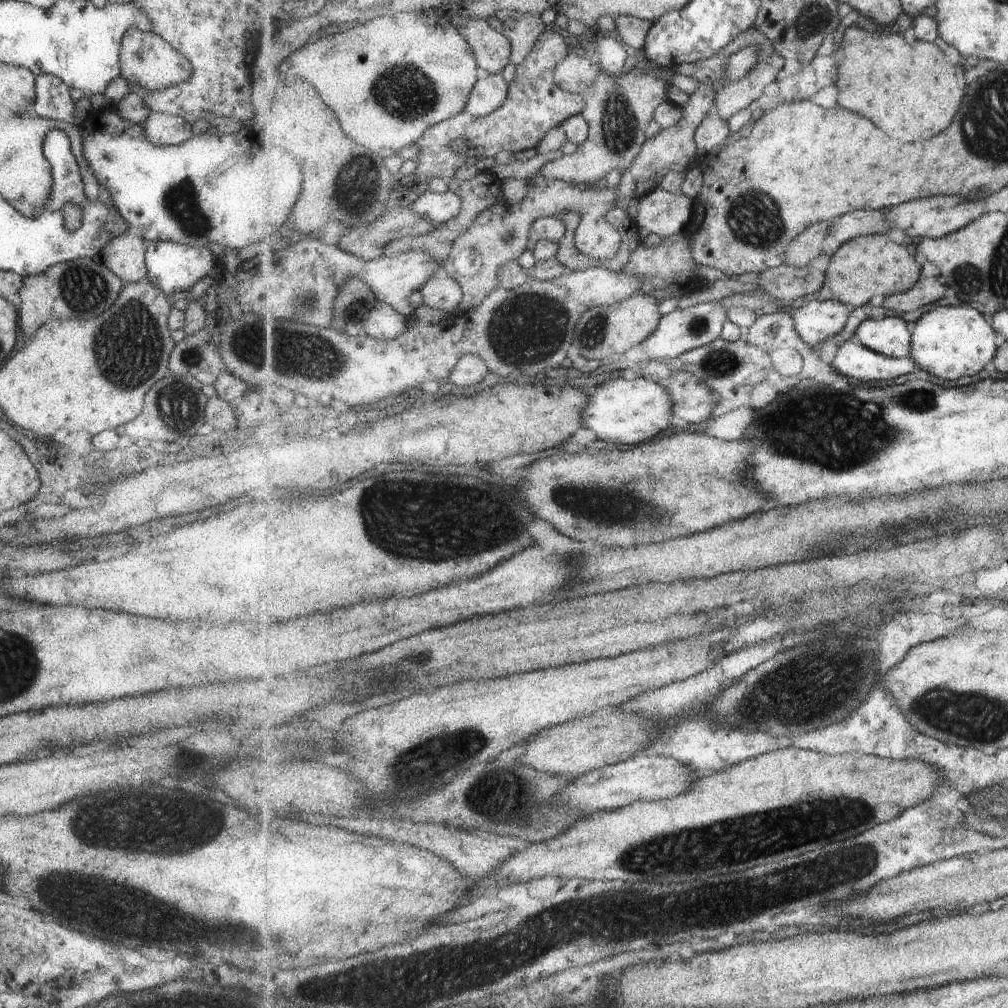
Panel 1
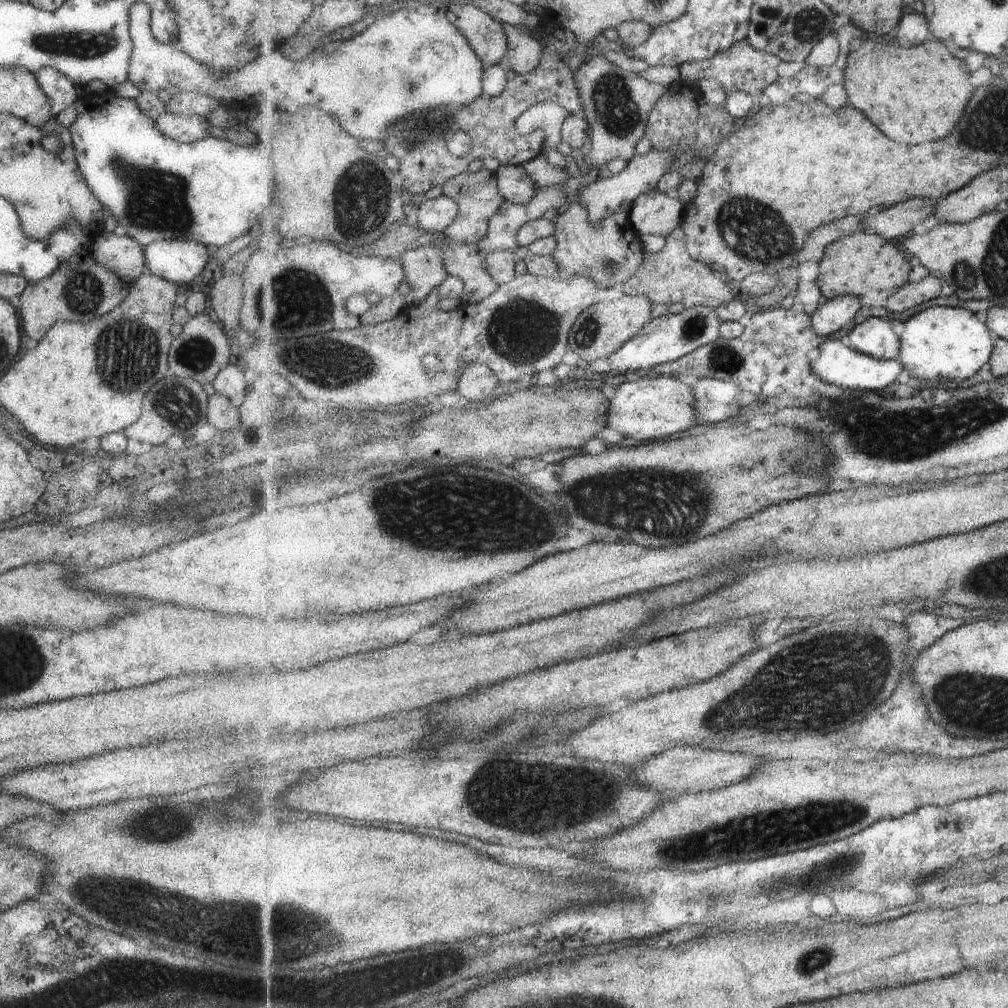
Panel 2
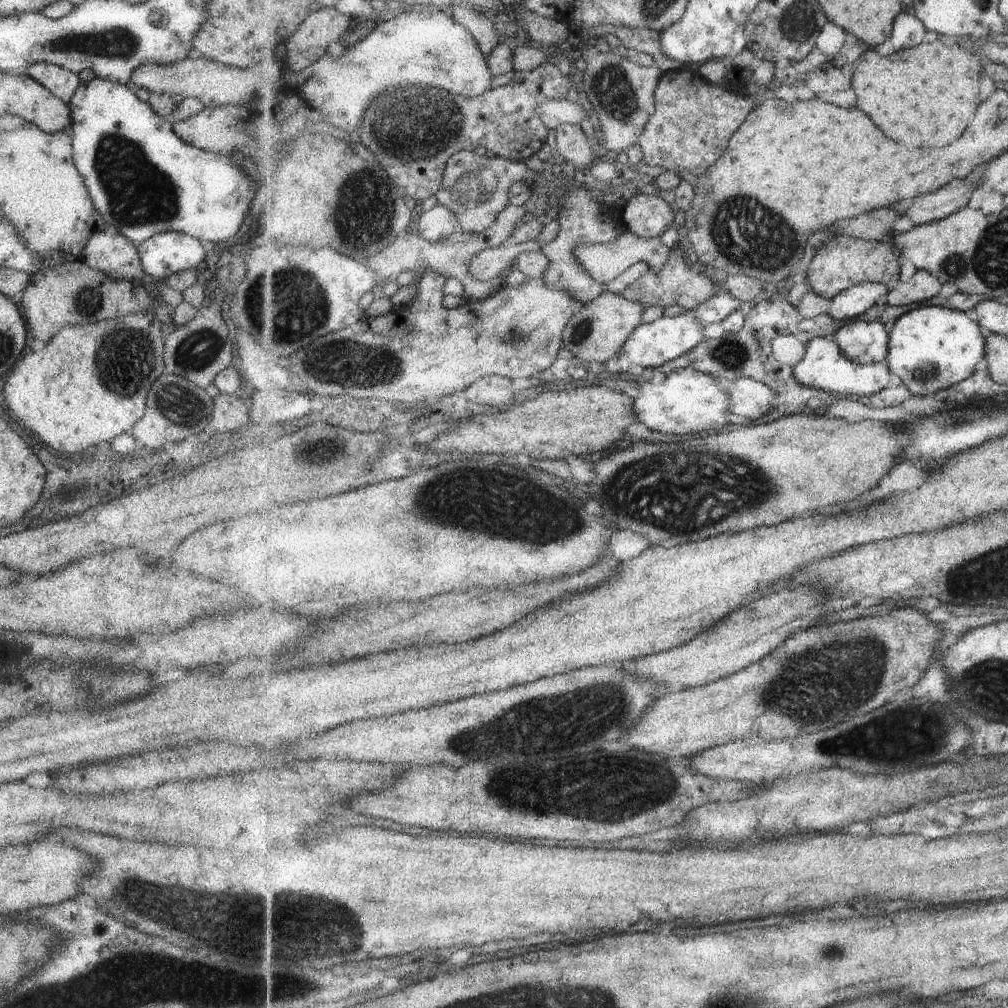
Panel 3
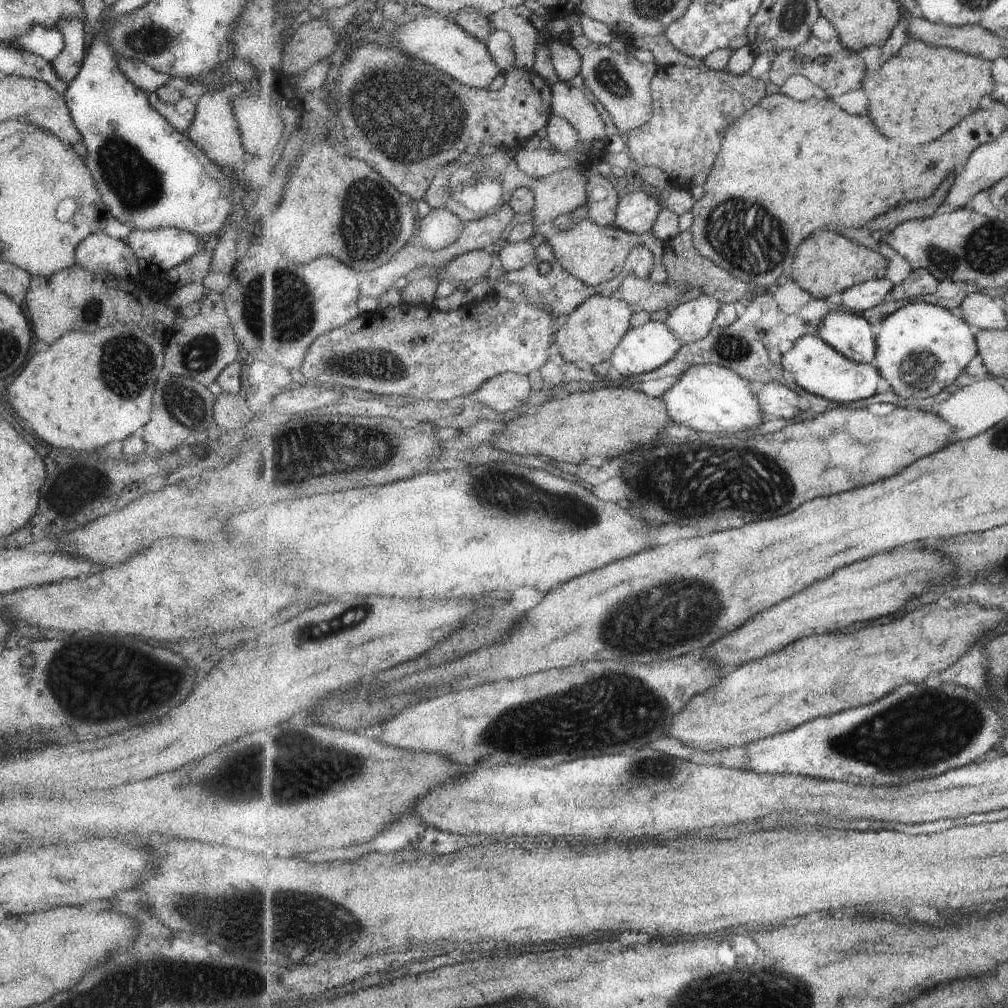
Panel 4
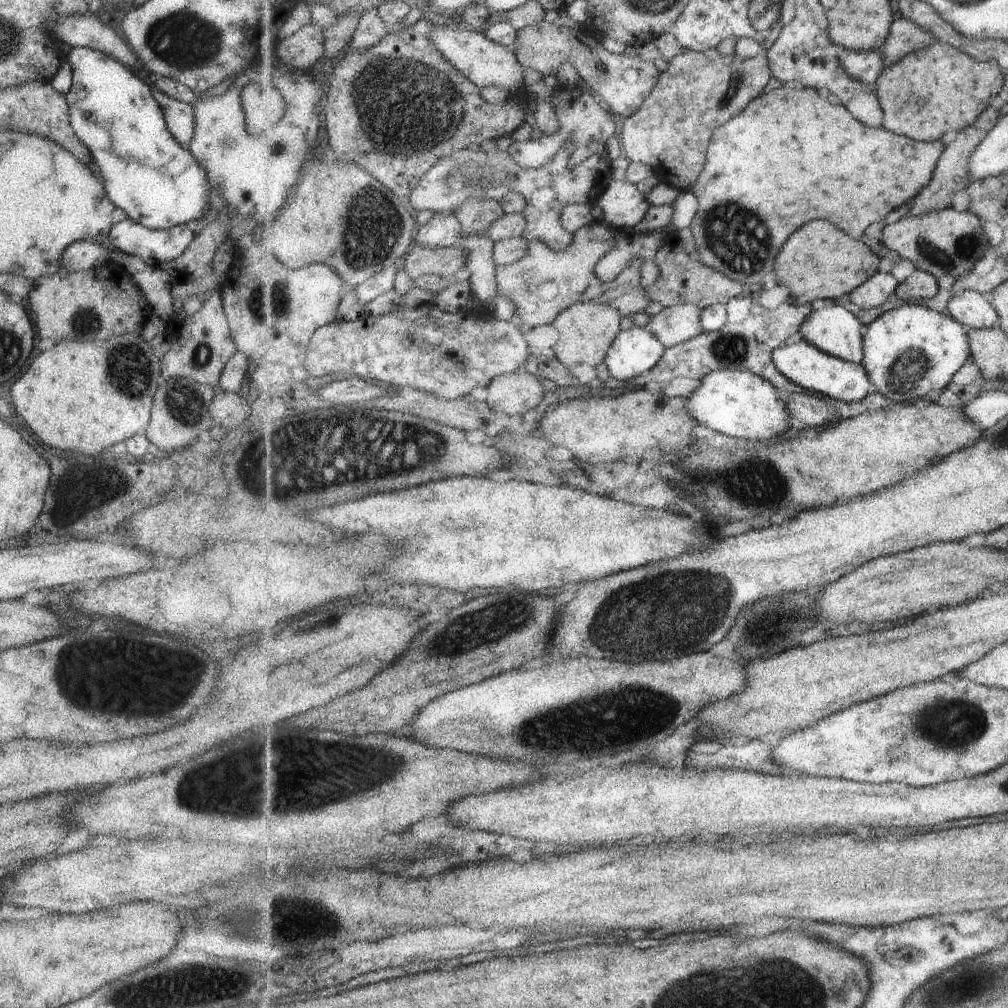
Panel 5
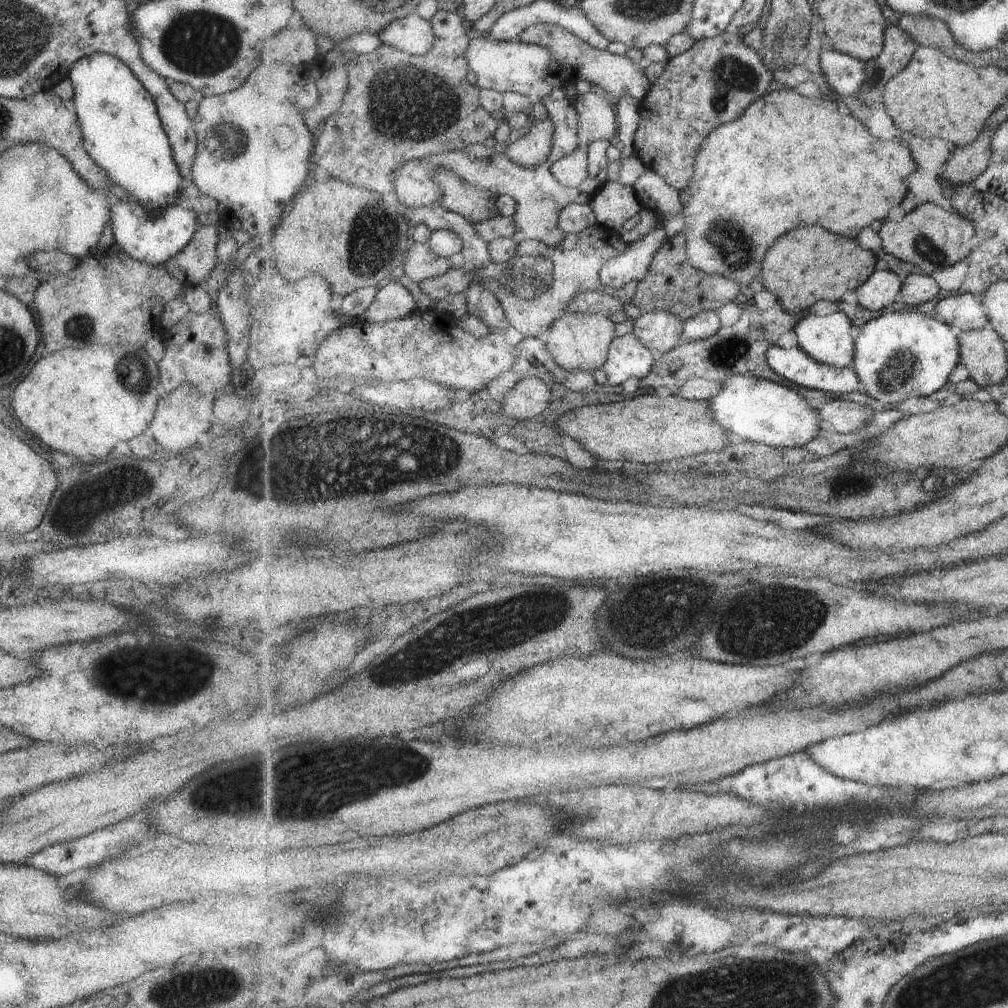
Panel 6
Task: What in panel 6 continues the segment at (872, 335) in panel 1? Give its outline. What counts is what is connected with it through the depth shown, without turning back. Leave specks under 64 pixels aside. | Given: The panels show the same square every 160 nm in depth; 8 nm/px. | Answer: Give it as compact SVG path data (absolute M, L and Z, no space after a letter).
M841 311L831 316L817 316L811 314L797 324L797 346L803 349L814 361L819 364L833 365L835 368L854 368L856 356L855 337L851 337L851 328L854 328L849 317Z

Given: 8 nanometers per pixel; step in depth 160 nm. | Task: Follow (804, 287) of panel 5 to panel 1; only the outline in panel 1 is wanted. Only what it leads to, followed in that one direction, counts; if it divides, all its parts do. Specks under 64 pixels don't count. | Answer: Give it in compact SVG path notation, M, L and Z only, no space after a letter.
M867 235L842 244L837 252L830 257L828 268L825 271L824 288L829 292L831 298L844 302L851 308L857 308L871 302L871 298L877 294L888 297L889 294L904 293L911 290L919 282L919 270L921 270L921 265L918 264L913 254L905 248L903 240L893 235Z

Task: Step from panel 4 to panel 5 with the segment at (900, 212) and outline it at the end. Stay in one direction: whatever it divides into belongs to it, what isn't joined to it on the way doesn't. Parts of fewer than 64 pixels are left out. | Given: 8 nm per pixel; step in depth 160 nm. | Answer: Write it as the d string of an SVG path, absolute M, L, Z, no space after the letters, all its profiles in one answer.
M989 107L985 112L982 112L982 123L976 123L975 126L959 132L959 136L947 144L945 152L941 155L939 163L937 163L936 170L932 176L932 182L929 186L925 187L919 195L914 196L914 203L910 208L907 215L915 216L925 213L940 211L948 209L952 206L953 199L958 192L967 189L971 183L969 172L969 161L971 155L977 150L977 147L983 142L990 130L990 126L994 125L1000 118L999 109Z

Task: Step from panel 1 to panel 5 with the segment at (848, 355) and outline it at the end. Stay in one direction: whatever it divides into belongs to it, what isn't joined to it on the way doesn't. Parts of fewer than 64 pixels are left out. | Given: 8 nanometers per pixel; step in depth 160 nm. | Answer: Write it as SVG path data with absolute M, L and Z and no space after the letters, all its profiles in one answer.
M805 339L794 345L779 347L773 351L772 359L789 380L821 396L827 395L847 402L860 401L869 396L872 380L863 364L850 363L831 356Z

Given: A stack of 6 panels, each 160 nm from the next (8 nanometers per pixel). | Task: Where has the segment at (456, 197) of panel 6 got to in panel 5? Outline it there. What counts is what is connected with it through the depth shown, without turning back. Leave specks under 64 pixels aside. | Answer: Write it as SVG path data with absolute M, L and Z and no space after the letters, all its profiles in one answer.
M469 199L456 208L453 214L462 222L465 235L485 235L490 226L506 214L502 201L491 199Z

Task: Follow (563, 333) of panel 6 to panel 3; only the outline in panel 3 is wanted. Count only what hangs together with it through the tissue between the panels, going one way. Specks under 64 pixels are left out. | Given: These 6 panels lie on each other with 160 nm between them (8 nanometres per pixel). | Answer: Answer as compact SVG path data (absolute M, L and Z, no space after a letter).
M614 292L600 294L590 303L581 305L568 322L564 330L563 349L571 352L575 361L582 365L588 362L605 364L620 354L636 328L643 324L644 310L640 302L629 300L626 296Z

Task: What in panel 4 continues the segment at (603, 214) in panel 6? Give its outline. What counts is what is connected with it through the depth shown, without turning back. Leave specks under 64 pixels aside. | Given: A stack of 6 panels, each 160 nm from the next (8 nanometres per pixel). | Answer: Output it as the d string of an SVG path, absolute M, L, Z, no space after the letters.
M645 190L620 194L616 225L637 234L653 231L660 210L660 202Z

